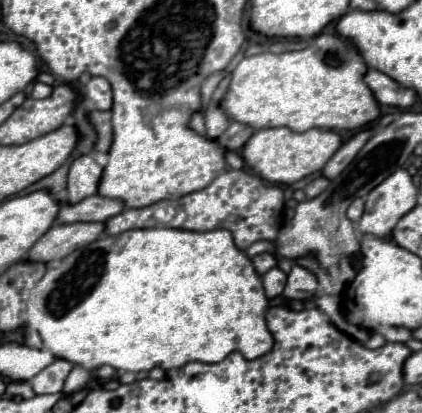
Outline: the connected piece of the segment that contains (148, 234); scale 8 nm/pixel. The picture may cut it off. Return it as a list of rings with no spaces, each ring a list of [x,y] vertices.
[[[152,227],[114,237],[102,235],[62,261],[50,263],[28,299],[28,325],[40,333],[44,347],[58,359],[86,369],[110,365],[118,371],[140,373],[154,367],[178,369],[190,361],[220,363],[234,351],[240,351],[248,361],[270,353],[274,337],[266,325],[268,307],[270,299],[264,293],[262,277],[254,271],[250,257],[234,245],[230,231],[198,233]]]

